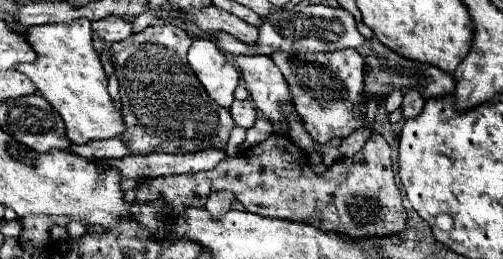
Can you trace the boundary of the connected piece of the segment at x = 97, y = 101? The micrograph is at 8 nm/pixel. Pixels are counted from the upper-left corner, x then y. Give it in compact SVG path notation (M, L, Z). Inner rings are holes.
M78 18L78 20L70 22L70 24L40 24L40 26L28 28L28 32L24 36L26 36L26 42L34 48L36 60L30 62L30 64L16 64L16 70L26 74L34 82L36 90L62 116L62 120L66 124L68 138L74 144L84 144L88 140L106 140L106 138L120 136L122 130L124 130L122 114L120 114L120 110L114 106L114 102L108 96L106 74L102 70L102 62L100 62L98 54L92 48L92 26L90 26L90 20L88 18Z

